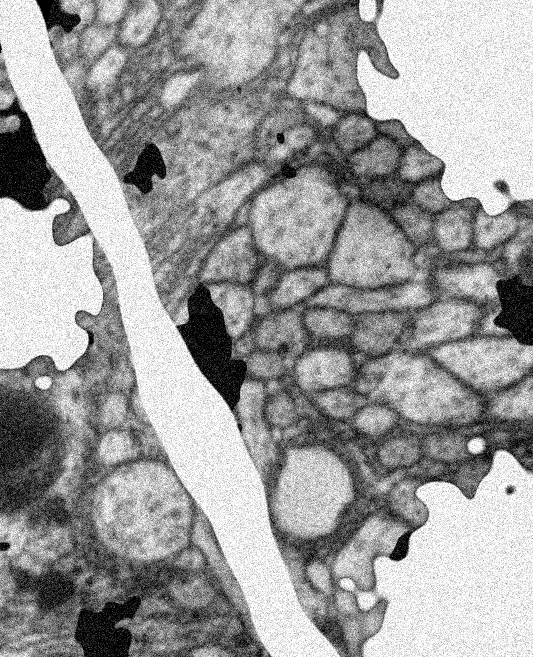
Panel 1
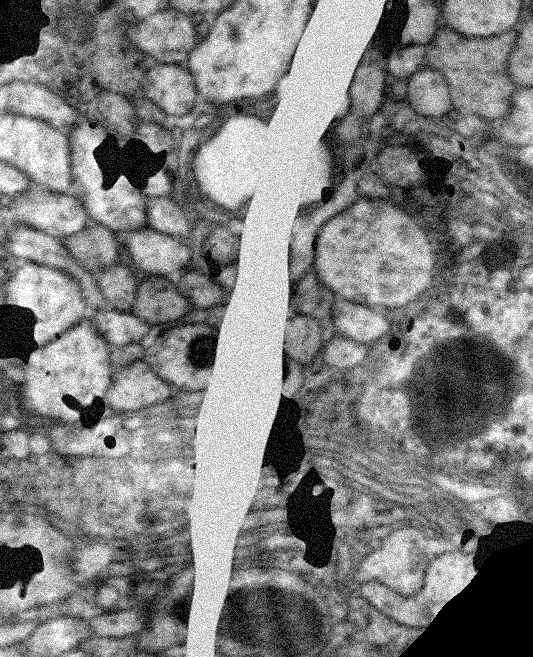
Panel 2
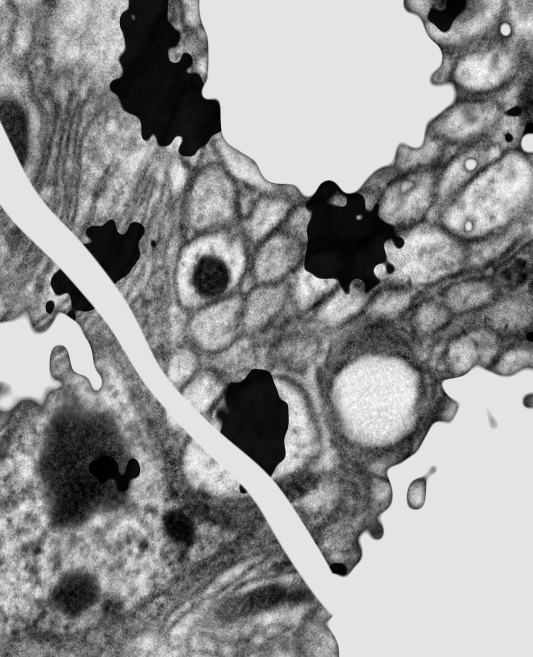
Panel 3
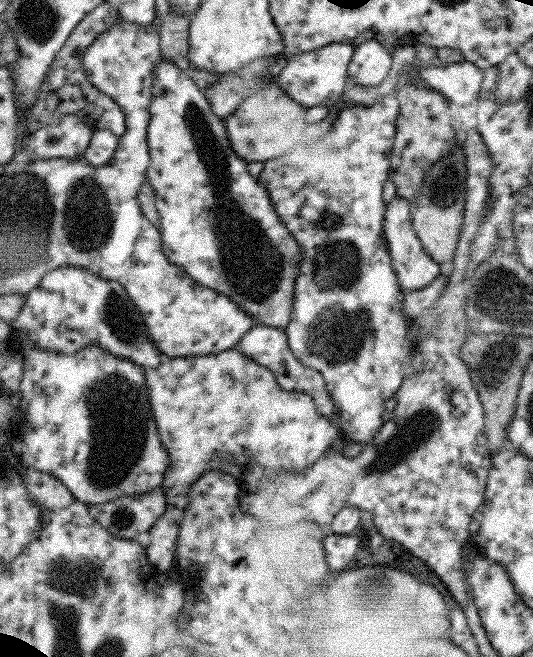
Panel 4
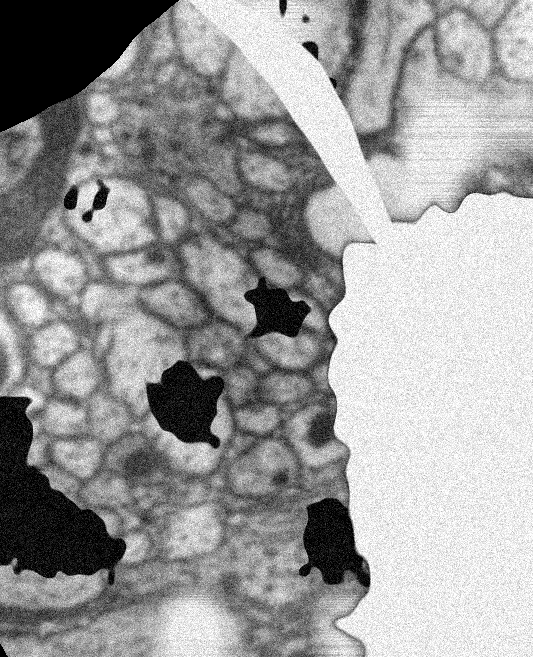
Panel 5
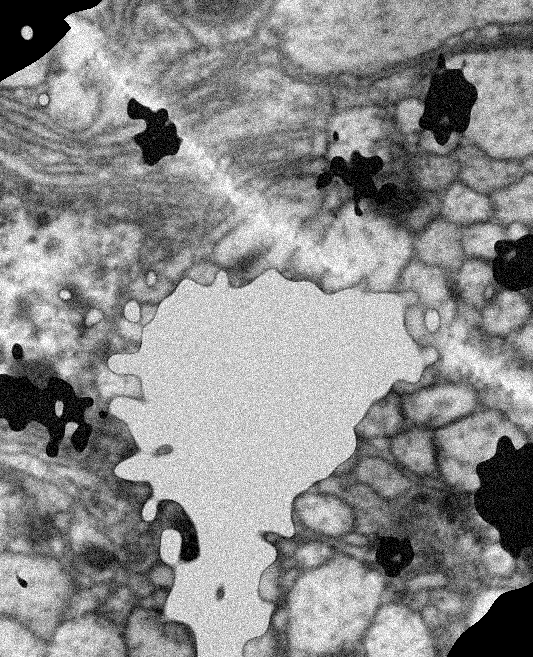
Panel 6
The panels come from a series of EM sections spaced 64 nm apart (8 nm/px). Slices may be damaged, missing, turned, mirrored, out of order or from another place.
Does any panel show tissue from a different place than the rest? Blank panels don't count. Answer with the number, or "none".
4

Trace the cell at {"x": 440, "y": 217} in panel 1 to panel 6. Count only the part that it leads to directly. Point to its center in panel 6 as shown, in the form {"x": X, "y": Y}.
{"x": 479, "y": 282}

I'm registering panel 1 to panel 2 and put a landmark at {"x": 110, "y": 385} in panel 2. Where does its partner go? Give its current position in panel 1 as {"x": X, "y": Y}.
{"x": 253, "y": 245}

